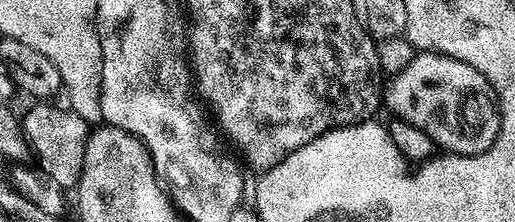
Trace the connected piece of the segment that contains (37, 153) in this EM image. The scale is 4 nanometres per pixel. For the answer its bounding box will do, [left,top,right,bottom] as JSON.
[21,101,91,189]

